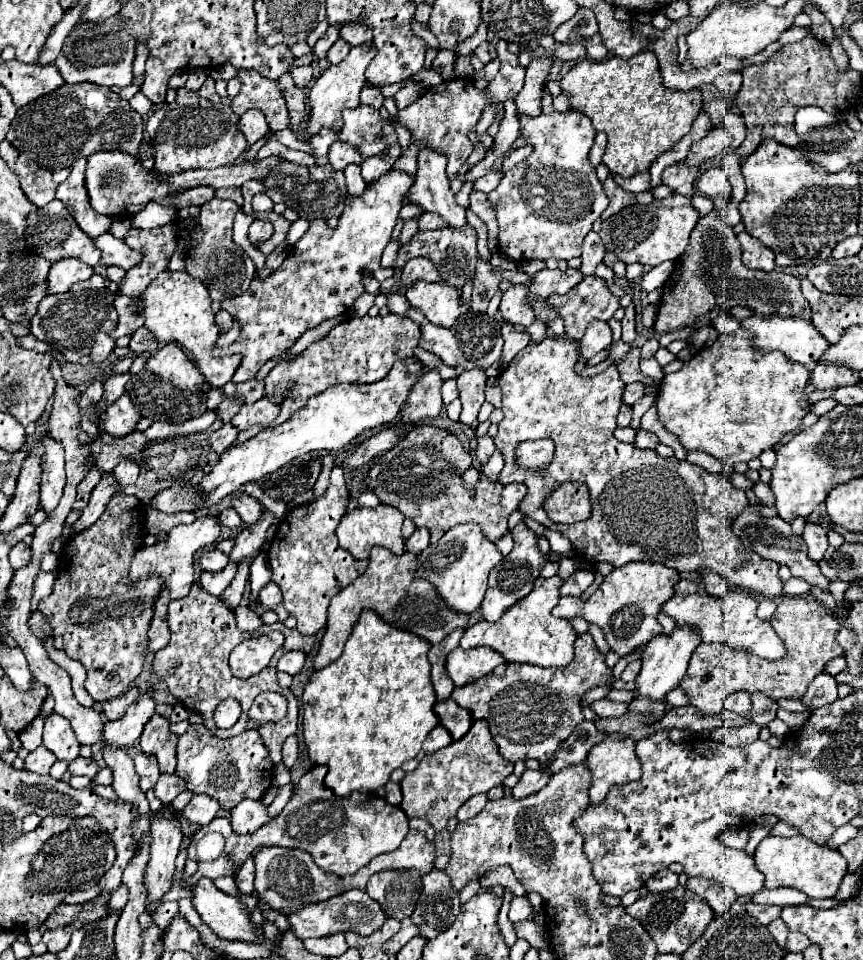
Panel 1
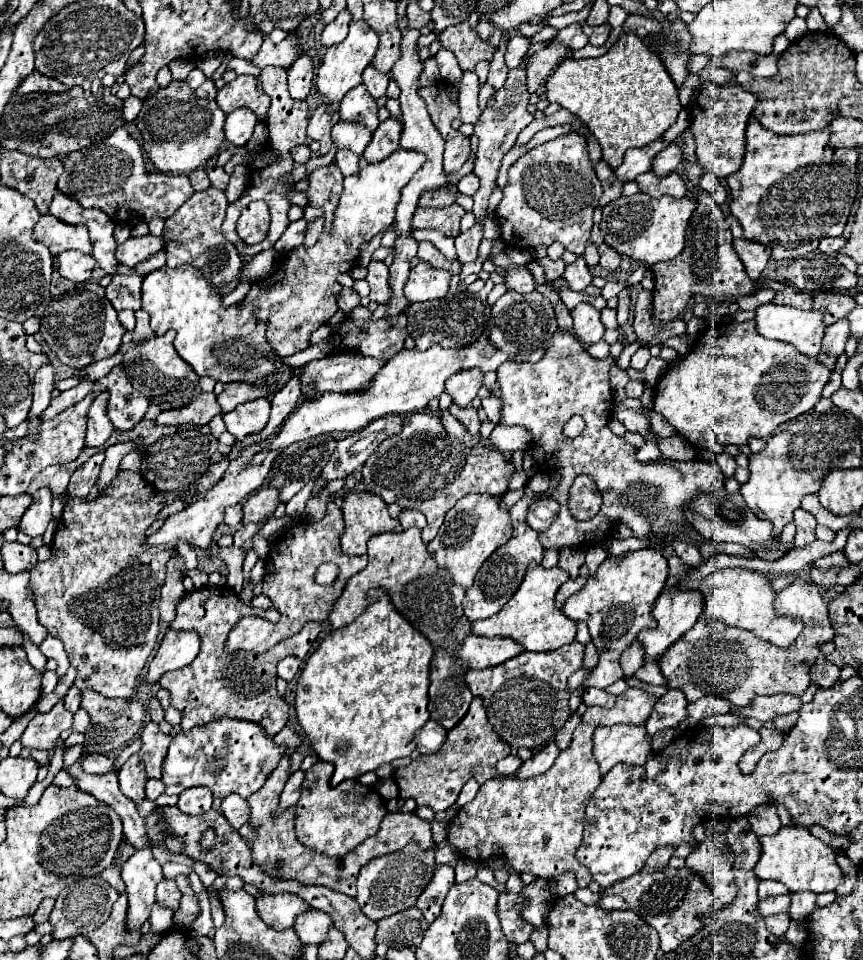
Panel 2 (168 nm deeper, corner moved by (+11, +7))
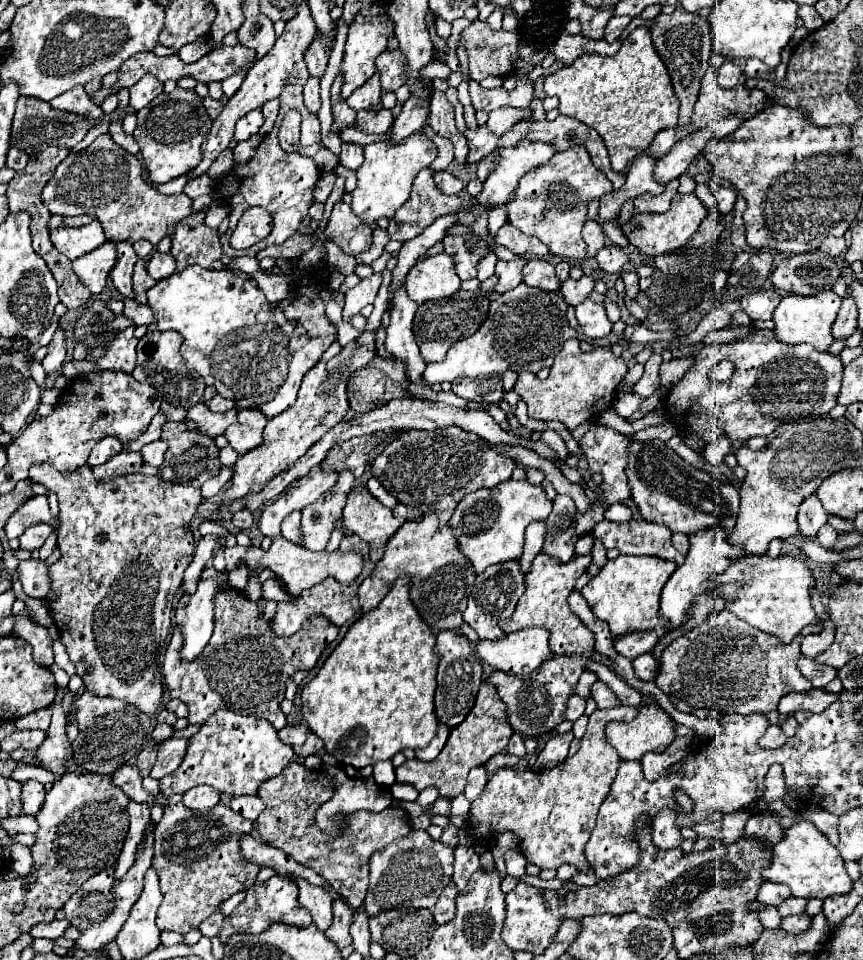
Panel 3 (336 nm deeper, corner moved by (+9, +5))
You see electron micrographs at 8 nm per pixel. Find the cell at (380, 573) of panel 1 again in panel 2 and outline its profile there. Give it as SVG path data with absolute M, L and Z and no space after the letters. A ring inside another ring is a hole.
M417 527L401 533L381 533L371 537L369 565L347 581L343 595L329 615L333 629L341 629L353 623L363 613L363 603L367 603L367 591L371 587L387 589L395 609L403 613L403 617L407 617L407 621L433 643L443 641L463 617L461 601L465 597L465 589L455 585L447 571L443 571L441 575L441 569L439 565L435 565L435 559L431 557L427 545L421 541L421 529Z

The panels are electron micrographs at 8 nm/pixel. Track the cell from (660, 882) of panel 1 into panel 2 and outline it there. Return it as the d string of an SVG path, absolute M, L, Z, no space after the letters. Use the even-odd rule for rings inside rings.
M663 847L663 849L655 849L653 853L651 853L651 857L647 859L647 867L649 869L663 869L663 867L667 867L667 863L669 863L669 859L673 857L673 853L675 853L675 849L673 847Z

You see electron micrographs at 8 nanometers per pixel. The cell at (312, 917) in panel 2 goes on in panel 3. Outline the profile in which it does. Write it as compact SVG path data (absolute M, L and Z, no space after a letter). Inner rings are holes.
M295 879L295 881L299 885L299 905L311 913L317 929L325 931L333 919L333 913L331 913L333 901L329 899L329 895L325 895L325 889L299 881L299 879Z

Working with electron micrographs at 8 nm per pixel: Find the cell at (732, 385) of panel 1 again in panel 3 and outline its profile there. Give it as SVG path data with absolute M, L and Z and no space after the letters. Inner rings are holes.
M755 329L755 333L735 339L731 343L723 345L705 345L693 363L693 367L685 373L685 377L669 389L665 397L665 409L671 421L683 431L683 433L695 433L697 437L703 437L703 433L713 429L723 429L733 443L743 443L749 437L763 435L767 437L777 427L785 423L801 421L809 415L825 415L829 413L837 403L837 393L841 389L841 375L843 365L841 359L831 353L821 353L809 345L787 345L779 343L769 329ZM721 359L727 359L735 365L735 373L729 381L713 381L709 371L715 363Z

